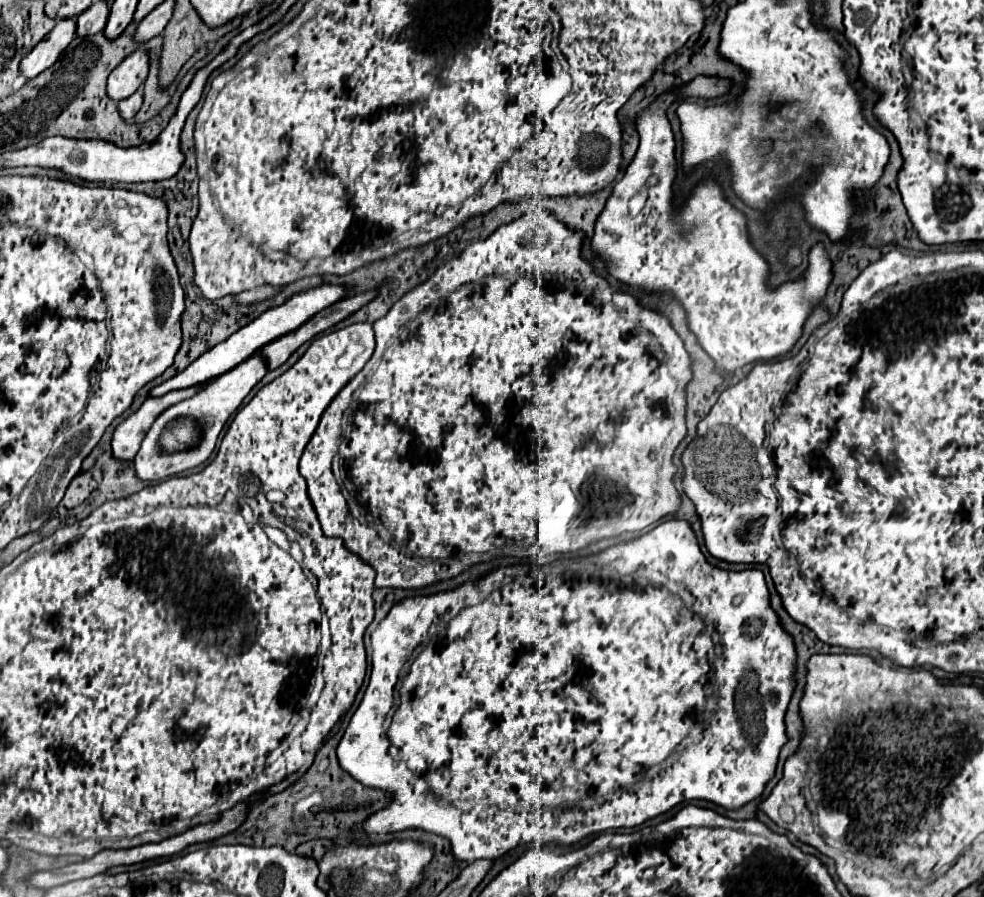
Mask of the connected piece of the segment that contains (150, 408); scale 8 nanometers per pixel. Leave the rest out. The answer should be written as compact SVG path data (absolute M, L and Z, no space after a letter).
M201 385L181 389L181 391L173 391L173 393L163 395L163 397L147 397L143 401L143 405L133 415L123 419L115 427L113 437L111 437L113 457L119 461L131 461L133 455L137 455L137 447L141 445L141 439L145 437L145 431L149 431L153 419L161 411L165 411L165 407L171 407L173 403L179 403L181 399L195 395L195 391L199 391L199 389L201 389Z

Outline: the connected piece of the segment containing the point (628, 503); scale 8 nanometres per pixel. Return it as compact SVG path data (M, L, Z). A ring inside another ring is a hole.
M537 209L537 211L539 211L539 235L537 235L537 215L535 215L535 211L529 211L529 213L525 213L521 219L515 219L515 221L511 221L509 225L503 225L501 229L497 229L495 233L491 233L487 239L479 239L477 243L471 243L469 247L465 247L465 251L463 251L461 255L457 255L457 257L449 259L447 263L443 263L441 267L437 267L435 273L433 273L427 281L423 281L423 283L419 283L417 287L413 287L411 291L407 291L407 293L387 311L387 315L383 315L381 319L377 319L377 323L373 323L375 341L377 341L375 353L373 353L373 357L369 359L369 363L361 369L361 375L353 377L353 379L349 381L349 385L343 387L343 389L349 389L349 387L359 387L359 389L357 389L355 393L353 393L353 389L351 389L349 393L341 393L341 391L337 393L337 399L333 399L333 403L325 409L325 415L321 417L321 423L319 423L317 431L313 433L311 441L309 441L307 447L305 447L305 453L303 453L301 463L299 463L299 467L301 467L299 471L301 471L301 475L303 475L305 481L307 481L307 495L309 495L309 501L311 501L311 505L313 505L317 517L319 517L319 523L321 523L323 533L325 533L327 537L339 537L339 539L343 539L345 547L347 547L351 553L359 555L367 565L373 565L373 569L375 569L375 573L377 573L377 577L375 577L375 587L377 587L377 589L381 589L381 587L391 587L391 589L421 589L421 587L429 587L429 585L433 585L433 583L437 583L437 581L443 581L443 579L453 579L453 577L457 577L459 573L467 571L467 569L471 567L471 561L473 561L473 565L477 565L477 563L481 563L481 561L491 561L491 559L499 557L501 553L503 553L503 557L509 555L509 545L511 545L510 554L514 555L518 553L514 556L528 557L529 561L527 562L543 566L559 558L569 558L572 554L576 554L580 549L583 549L585 545L589 545L589 543L593 543L605 537L617 536L624 532L641 531L653 525L662 517L677 513L677 509L679 509L679 505L681 505L679 491L677 491L675 485L673 485L673 477L676 473L676 468L672 458L675 449L677 449L677 445L683 441L683 437L685 437L685 433L687 433L685 427L683 427L683 421L681 421L681 419L683 419L681 411L685 409L685 387L687 387L687 383L691 381L691 355L687 353L687 349L685 349L685 345L683 345L683 339L677 335L677 331L671 327L671 323L669 323L669 319L667 319L665 315L659 315L659 313L655 313L655 311L651 311L651 309L641 307L639 301L637 301L633 295L627 295L627 293L619 291L617 287L609 285L603 277L599 277L599 275L595 273L593 265L581 255L581 243L583 243L583 239L581 239L583 233L581 233L581 231L575 231L575 229L567 227L565 223L561 223L561 221L555 219L555 217L553 217L553 221L551 221L551 217L543 213L543 211L547 211L547 209ZM351 393L353 393L355 407L351 409L351 413L349 413L349 417L347 417L347 423L345 423L345 429L343 429L343 439L341 439L341 413L343 413L343 409L345 409L345 403L349 403ZM673 409L677 409L677 413L675 413L675 415L677 415L677 425L675 425L675 427L673 427ZM671 429L673 429L673 439L669 439L669 455L665 455L665 441L667 441ZM337 443L341 443L341 445L339 445L339 459L341 459L341 469L343 469L343 473L341 473L341 485L343 485L343 477L345 477L345 485L347 485L351 497L355 497L355 501L357 501L359 507L363 507L369 515L373 515L375 519L379 519L379 521L383 523L383 527L387 527L389 535L393 535L393 541L391 541L391 543L385 543L385 545L383 545L383 539L377 535L375 529L367 529L367 527L361 527L361 525L357 527L355 519L351 517L351 513L349 513L349 509L347 509L347 503L345 503L345 499L343 499L343 495L341 495L341 489L339 489L339 485L337 485L332 471L332 461L333 457L335 457L335 453L337 453ZM475 553L493 553L493 557L471 557L471 555L475 555Z

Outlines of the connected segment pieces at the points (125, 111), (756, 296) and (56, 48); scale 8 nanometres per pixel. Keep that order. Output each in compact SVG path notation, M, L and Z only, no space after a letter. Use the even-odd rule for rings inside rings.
M137 91L137 93L131 95L129 99L119 101L119 105L117 105L117 107L119 107L119 115L125 117L125 121L133 121L133 117L135 117L135 113L139 111L141 103L143 103L143 95Z
M693 79L689 87L661 95L639 115L639 151L623 177L613 185L605 211L597 219L591 245L593 251L609 263L609 273L617 281L673 293L687 311L689 329L715 361L715 367L735 373L747 363L775 359L795 345L805 319L813 307L821 305L821 295L825 295L825 287L829 287L829 259L823 245L815 245L809 253L809 267L803 279L769 291L765 285L769 267L749 243L745 217L725 201L715 181L697 185L685 207L675 215L671 205L675 139L665 111L675 99L713 99L727 91L729 81ZM645 187L647 203L639 215L631 217L627 203Z
M75 21L57 23L55 29L41 43L37 43L33 51L29 51L23 57L21 77L29 81L39 73L43 73L45 69L49 69L59 59L59 55L65 51L65 47L71 43L73 37L75 37Z

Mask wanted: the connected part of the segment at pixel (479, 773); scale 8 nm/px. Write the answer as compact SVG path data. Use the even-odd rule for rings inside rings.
M669 519L669 521L663 521L663 523L659 523L659 525L657 525L657 527L655 527L655 529L651 529L651 531L649 531L649 533L647 533L647 535L643 535L643 537L639 537L639 539L635 539L635 541L633 541L633 540L632 540L632 541L629 541L629 542L625 542L625 543L620 543L620 544L617 544L617 545L615 545L615 546L612 546L612 547L610 547L610 548L608 548L608 549L606 549L606 550L605 550L605 551L602 551L602 552L601 552L601 553L598 553L598 554L594 554L594 555L591 555L591 556L589 556L589 557L588 557L588 558L593 558L593 562L592 562L592 563L589 563L589 564L588 564L588 565L585 565L585 566L584 566L584 568L583 568L583 569L579 569L579 565L573 565L573 571L561 571L561 573L549 573L549 575L543 575L543 577L545 577L545 583L543 583L543 585L539 585L539 581L537 581L537 579L535 579L535 577L531 577L531 575L525 575L525 574L526 574L526 573L527 573L527 574L528 574L528 573L529 573L529 566L527 566L527 569L526 569L526 566L522 566L522 565L513 565L513 567L501 567L501 569L497 569L497 571L492 571L492 572L489 572L489 573L488 573L488 574L486 574L486 575L484 575L484 576L483 576L483 577L481 577L481 578L480 578L480 579L478 579L478 580L475 580L475 581L470 581L470 582L466 582L466 583L464 583L464 584L463 584L463 585L461 585L461 587L458 587L458 588L456 588L456 589L453 589L453 590L449 590L449 593L437 593L437 595L431 595L431 597L417 597L417 599L405 599L405 603L397 603L397 604L395 604L395 605L394 605L394 606L393 606L393 607L392 607L392 609L391 609L391 611L389 611L389 613L388 613L388 615L387 615L387 616L386 616L386 617L385 617L385 619L383 619L383 620L382 620L382 621L381 621L381 622L380 622L380 623L379 623L379 625L378 625L378 627L376 627L376 629L375 629L375 630L374 630L374 631L373 631L373 633L372 633L372 635L371 635L371 644L372 644L372 647L373 647L373 653L372 653L372 655L371 655L371 657L372 657L372 671L371 671L371 675L370 675L370 680L369 680L369 684L368 684L368 686L367 686L367 689L366 689L366 691L365 691L365 694L364 694L364 697L363 697L363 699L362 699L362 701L361 701L361 703L360 703L360 705L359 705L359 707L358 707L358 708L357 708L357 710L356 710L356 711L355 711L355 713L354 713L354 715L353 715L353 717L351 717L351 723L349 723L349 725L348 725L348 727L347 727L347 729L346 729L346 730L345 730L345 733L344 733L344 735L343 735L343 737L342 737L342 739L341 739L341 740L340 740L340 741L339 741L339 747L337 747L337 757L339 757L339 763L341 763L341 767L343 767L343 769L345 769L345 771L347 771L347 773L351 773L351 775L353 775L353 777L355 777L355 779L357 779L357 781L361 781L361 783L363 783L363 785L365 785L365 786L366 786L366 787L371 787L371 788L376 788L376 789L379 789L379 790L383 790L383 791L386 791L386 792L388 792L388 793L390 793L390 794L392 794L392 801L391 801L391 802L390 802L390 803L389 803L389 807L387 807L387 809L382 809L382 810L381 810L381 811L378 811L378 812L376 812L376 813L374 813L374 814L373 814L373 815L371 815L371 816L370 816L370 817L369 817L369 818L368 818L368 819L367 819L367 821L365 821L365 825L363 825L363 829L365 829L365 831L367 831L367 833L395 833L395 831L403 831L403 829L423 829L423 831L429 831L429 833L437 833L437 835L443 835L443 837L447 837L447 839L449 839L449 841L451 841L451 849L453 849L453 855L455 855L455 859L457 859L457 861L475 861L475 859L499 859L499 857L501 857L501 855L505 855L505 853L507 853L507 851L511 851L511 849L515 849L515 847L517 847L517 845L523 845L523 843L551 843L551 841L557 841L557 843L565 843L565 845L569 845L569 843L577 843L577 841L581 841L581 839L583 839L583 837L587 837L587 835L591 835L591 833L601 833L601 831L607 831L607 829L621 829L621 827L637 827L637 825L641 825L641 823L645 823L645 821L647 821L647 819L653 819L653 817L657 817L657 815L659 815L659 813L665 813L665 811L669 811L669 809L673 809L673 807L675 807L675 805L679 805L679 803L683 803L683 801L691 801L691 799L705 799L705 801L711 801L711 803L715 803L715 805L721 805L721 807L725 807L725 809L737 809L737 807L742 807L742 806L744 806L744 805L745 805L745 804L747 804L747 803L749 803L749 801L753 801L753 799L757 799L757 797L759 797L759 795L761 795L761 793L763 793L763 787L765 787L765 783L767 783L767 781L769 781L769 779L771 779L771 777L773 777L773 773L775 773L775 767L777 767L777 757L779 757L779 751L781 751L781 747L783 747L783 745L785 745L785 741L787 741L787 735L785 735L785 723L783 723L783 717L785 717L785 709L787 709L787 705L789 705L789 699L791 699L791 695L793 695L793 687L795 687L795 681L793 681L793 673L795 673L795 659L797 659L797 655L795 655L795 645L793 645L793 639L791 639L791 637L789 637L789 635L787 635L787 633L785 633L785 631L783 631L783 627L781 627L781 625L779 625L779 619L777 619L777 615L775 615L775 613L773 613L773 609L771 609L771 607L769 607L769 591L767 591L767 585L765 585L765 577L763 577L763 573L761 573L761 571L759 571L759 569L747 569L747 571L723 571L723 569L715 569L715 567L713 567L713 565L709 565L709 563L707 563L707 561L705 561L705 557L703 557L703 553L701 553L701 549L699 549L699 543L697 543L697 539L695 539L695 533L693 533L693 529L691 529L691 527L689 527L689 523L687 523L687 521L679 521L679 519ZM673 593L675 593L675 594L678 594L678 595L679 595L679 596L680 596L680 598L681 598L681 599L682 599L682 600L691 600L691 599L692 599L692 600L693 600L693 604L692 604L692 607L691 607L691 608L690 608L690 611L689 611L689 609L687 609L687 607L685 607L685 605L683 605L683 601L681 601L681 599L679 599L679 597L677 597L677 595L673 595ZM697 615L700 615L700 616L701 616L701 617L703 617L703 619L704 619L704 621L705 621L705 622L706 622L706 623L707 623L707 624L715 624L715 632L714 632L714 633L713 633L713 634L712 634L712 638L713 638L713 640L714 640L714 642L715 642L715 643L716 643L716 644L715 644L715 645L716 645L716 646L717 646L717 654L716 654L716 658L715 658L715 659L714 659L714 660L711 660L711 659L713 659L713 657L715 657L715 649L713 649L713 641L711 641L711 637L707 637L707 635L705 635L705 623L703 623L703 621L701 621L701 619L699 619L699 617L697 617ZM402 671L403 671L403 685L401 685L401 691L399 691L399 705L397 705L397 711L395 711L395 715L393 715L393 723L391 723L391 727L389 727L389 737L391 737L391 741L393 741L393 745L395 745L395 747L393 747L393 745L391 745L391 743L390 743L390 741L389 741L389 739L385 739L385 735L387 735L387 733L385 733L385 727L383 727L383 723L385 723L385 719L387 719L387 714L388 714L388 712L389 712L389 711L390 711L390 710L391 710L391 709L392 709L392 708L393 708L393 701L394 701L394 699L395 699L395 695L394 695L394 687L395 687L395 685L396 685L396 684L397 684L397 682L398 682L398 681L399 681L399 679L400 679L400 677L401 677L401 672L402 672ZM707 683L708 683L708 685L709 685L709 684L713 684L713 685L715 685L715 695L714 695L714 696L713 696L713 697L711 697L711 698L710 698L710 699L709 699L709 700L708 700L708 702L707 702L707 703L706 703L706 705L705 705L705 701L707 701L707 697L709 697L709 691L711 691L711 689L705 689L705 685L707 685ZM708 706L717 706L717 709L716 709L716 711L715 711L715 715L713 715L713 717L711 717L711 719L709 719L709 725L707 725L707 727L705 727L705 729L703 729L703 737L701 737L701 741L699 741L699 743L697 743L697 745L689 745L689 747L685 747L685 749L681 749L681 751L675 751L675 747L677 747L677 745L679 745L679 743L681 743L681 739L683 739L683 737L685 737L685 735L687 735L687 733L689 733L689 731L691 731L691 729L693 729L693 725L695 725L695 719L697 719L697 713L699 713L699 711L701 711L701 709L703 709L703 707L704 707L704 709L705 709L705 710L706 710L706 709L708 709ZM667 757L669 757L669 759L671 759L671 765L669 765L669 767L665 767L665 769L661 769L661 773L657 773L657 775L653 775L653 779L645 779L645 771L647 771L647 769L649 769L649 767L653 767L653 765L657 765L657 763L663 763L663 761L665 761L665 759L667 759Z

